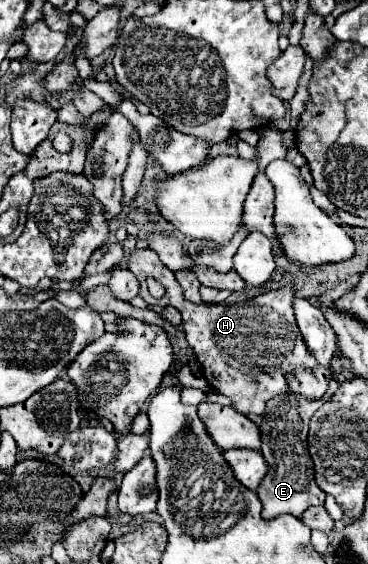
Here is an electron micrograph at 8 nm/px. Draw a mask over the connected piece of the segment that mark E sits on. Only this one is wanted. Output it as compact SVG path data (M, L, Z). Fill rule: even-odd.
M287 393L287 395L277 395L275 399L267 401L267 411L265 411L265 421L259 425L261 429L261 439L263 447L261 453L267 461L267 475L261 481L257 495L263 503L261 515L265 519L289 513L295 517L301 517L305 509L313 505L323 505L325 493L317 487L315 475L313 475L313 463L307 451L307 431L309 431L309 419L311 415L329 399L329 393L319 399L319 401L307 401L299 395Z

